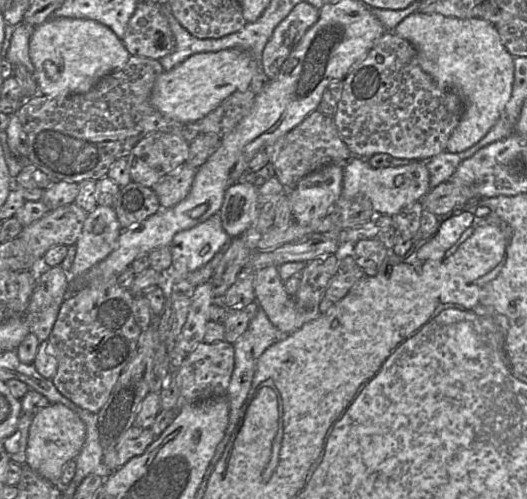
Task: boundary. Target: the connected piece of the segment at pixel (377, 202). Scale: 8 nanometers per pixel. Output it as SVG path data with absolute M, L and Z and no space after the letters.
M352 156L343 165L341 196L349 199L356 196L366 196L376 215L393 216L409 204L422 201L423 196L426 196L429 191L429 171L426 163L420 160L397 167L373 168L366 159Z

